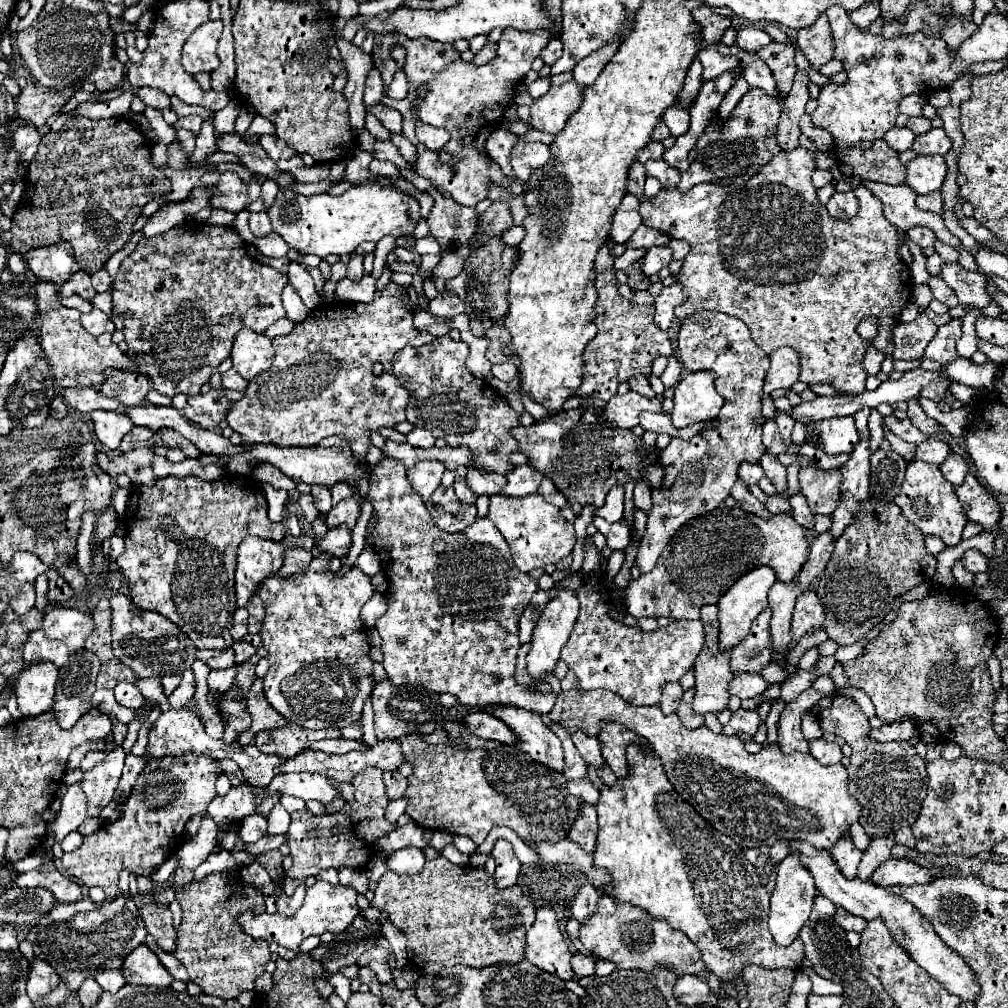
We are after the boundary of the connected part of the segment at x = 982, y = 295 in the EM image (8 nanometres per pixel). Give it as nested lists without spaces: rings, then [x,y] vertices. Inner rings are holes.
[[[944,264],[942,278],[954,290],[960,304],[970,304],[972,308],[978,308],[978,310],[990,304],[984,274],[968,272],[960,264]]]

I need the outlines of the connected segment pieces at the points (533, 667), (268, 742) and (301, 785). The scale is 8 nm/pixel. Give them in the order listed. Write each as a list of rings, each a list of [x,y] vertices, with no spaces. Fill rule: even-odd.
[[[560,590],[548,604],[546,608],[542,610],[540,614],[540,620],[534,628],[534,634],[532,634],[532,650],[528,654],[528,672],[532,674],[532,678],[536,680],[536,684],[540,682],[540,678],[544,674],[550,674],[560,658],[560,652],[564,648],[564,644],[568,642],[570,634],[572,634],[572,628],[574,628],[574,622],[578,618],[578,598],[576,598],[576,592],[574,590]]]
[[[288,724],[280,730],[266,730],[258,732],[254,736],[254,744],[260,746],[266,754],[280,754],[282,758],[294,758],[308,746],[308,742],[314,740],[324,740],[324,738],[334,738],[340,740],[342,732],[338,728],[328,728],[328,730],[306,730],[298,724]]]
[[[310,772],[278,774],[268,784],[268,794],[290,794],[302,798],[304,802],[320,800],[322,804],[328,804],[332,802],[332,798],[340,796],[340,792],[334,786],[330,786],[326,776],[310,774]]]

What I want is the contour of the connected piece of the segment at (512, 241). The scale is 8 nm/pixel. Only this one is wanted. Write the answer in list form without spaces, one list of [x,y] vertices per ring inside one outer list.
[[[512,226],[504,236],[502,236],[504,244],[508,246],[518,246],[524,240],[524,226]]]

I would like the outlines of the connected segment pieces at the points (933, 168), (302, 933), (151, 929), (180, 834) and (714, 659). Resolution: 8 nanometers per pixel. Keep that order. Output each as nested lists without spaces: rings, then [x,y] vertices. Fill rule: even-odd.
[[[940,155],[916,156],[906,164],[906,184],[918,194],[940,190],[944,176],[946,162]]]
[[[318,880],[314,886],[308,888],[306,892],[306,900],[302,904],[302,908],[292,916],[292,918],[284,918],[278,912],[276,914],[242,914],[238,918],[238,922],[244,926],[244,932],[250,934],[252,938],[264,938],[266,942],[278,942],[280,946],[286,946],[294,952],[298,952],[298,946],[304,938],[308,936],[320,936],[324,932],[344,932],[354,918],[360,914],[360,908],[356,904],[358,892],[350,886],[342,886],[342,884],[330,884],[326,880]]]
[[[150,902],[150,904],[144,904],[140,908],[140,914],[144,918],[148,934],[154,936],[158,946],[164,948],[166,952],[174,952],[174,948],[176,948],[176,932],[174,932],[174,926],[172,926],[170,908],[164,906],[164,904]]]
[[[186,754],[186,756],[166,756],[166,758],[158,758],[158,760],[150,760],[146,764],[146,768],[140,772],[136,786],[132,788],[130,798],[124,802],[126,806],[126,814],[110,824],[104,824],[100,830],[96,830],[94,834],[86,836],[82,846],[70,854],[62,856],[62,868],[66,876],[74,876],[78,882],[82,882],[84,886],[100,886],[108,898],[114,898],[118,892],[118,874],[128,868],[134,874],[140,876],[150,876],[154,872],[154,868],[158,868],[166,858],[170,858],[172,854],[178,852],[178,848],[182,846],[184,840],[184,826],[186,822],[198,814],[198,812],[206,812],[208,804],[212,802],[212,798],[216,796],[214,790],[214,782],[216,778],[222,774],[218,760],[206,756],[206,754]]]
[[[704,606],[700,610],[700,618],[704,622],[704,632],[706,632],[706,640],[704,646],[696,658],[694,670],[696,670],[696,694],[692,700],[692,706],[696,710],[696,714],[708,714],[708,712],[720,712],[722,708],[726,708],[728,704],[728,684],[734,678],[732,670],[730,670],[730,652],[720,652],[718,650],[718,606]]]

